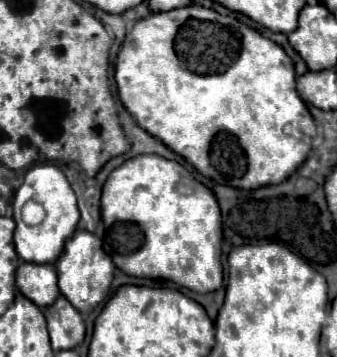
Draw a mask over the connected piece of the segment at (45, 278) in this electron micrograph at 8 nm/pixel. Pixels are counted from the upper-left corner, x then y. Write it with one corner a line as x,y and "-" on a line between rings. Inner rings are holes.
22,263
16,271
16,287
38,307
52,305
60,295
56,269
50,263

